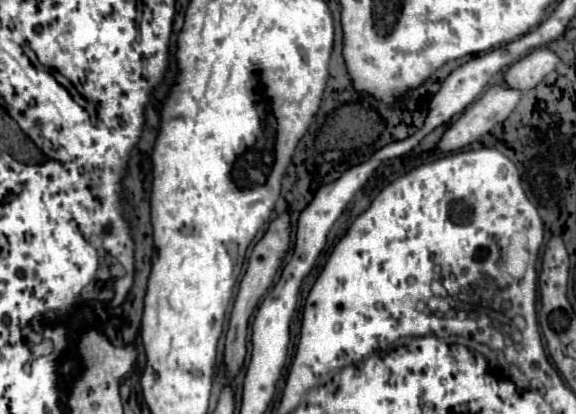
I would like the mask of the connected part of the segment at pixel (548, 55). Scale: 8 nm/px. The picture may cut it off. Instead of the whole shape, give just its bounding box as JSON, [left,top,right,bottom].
[504,48,560,90]

